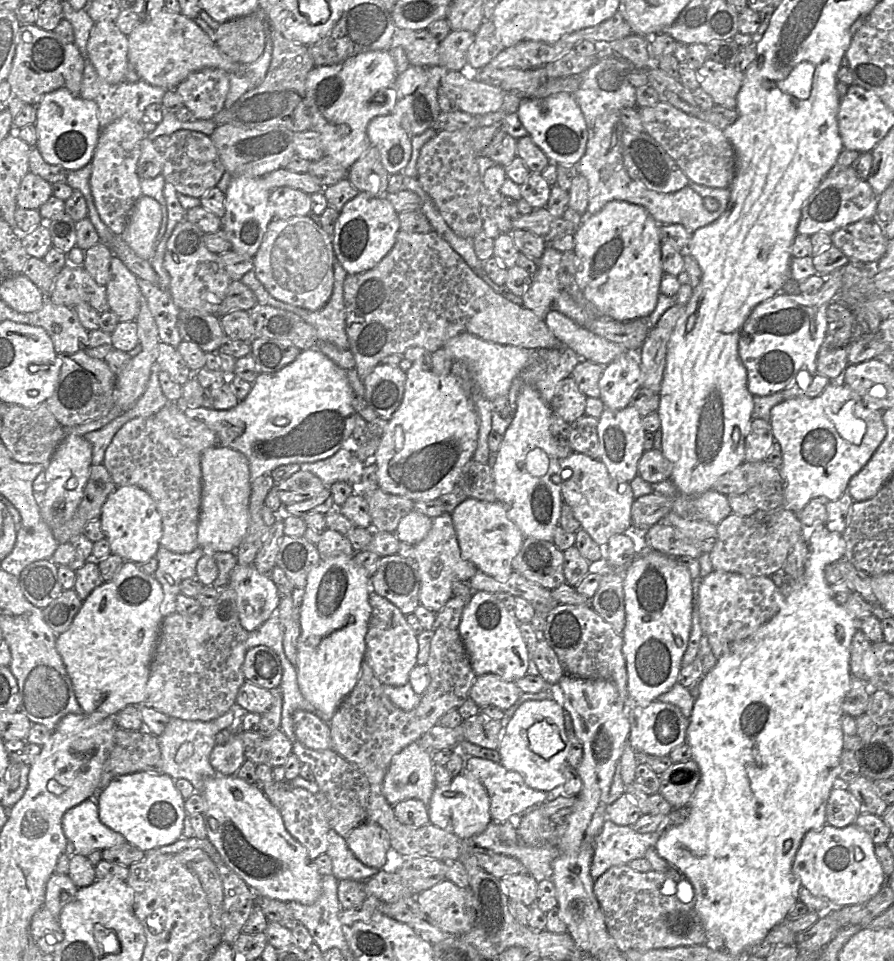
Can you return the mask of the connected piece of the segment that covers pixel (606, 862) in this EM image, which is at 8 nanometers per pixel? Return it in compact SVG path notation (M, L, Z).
M668 815L656 831L649 833L638 833L632 826L619 826L606 819L594 841L591 877L596 880L613 866L628 865L634 859L643 858L647 849L655 847L660 835L670 827Z

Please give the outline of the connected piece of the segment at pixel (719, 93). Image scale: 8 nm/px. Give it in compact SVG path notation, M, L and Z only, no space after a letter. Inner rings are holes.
M707 59L697 70L700 88L708 93L715 105L736 108L737 96L743 85L744 72L734 64Z

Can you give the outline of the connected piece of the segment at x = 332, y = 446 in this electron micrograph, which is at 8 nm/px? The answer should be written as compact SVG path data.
M315 348L301 350L297 358L274 373L259 373L249 394L230 409L187 408L184 414L205 424L217 436L219 445L241 452L248 461L251 483L262 475L286 464L302 464L326 459L338 450L352 435L354 392L349 384L347 370Z

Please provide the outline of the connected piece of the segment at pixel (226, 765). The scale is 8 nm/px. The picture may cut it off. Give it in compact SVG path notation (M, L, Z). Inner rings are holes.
M237 733L226 744L215 745L209 755L211 766L224 776L236 776L245 759L243 742Z

